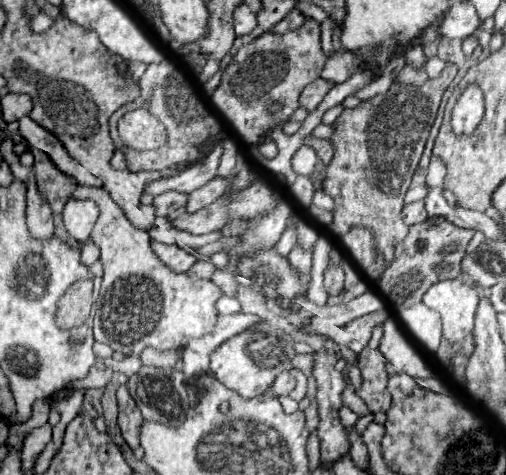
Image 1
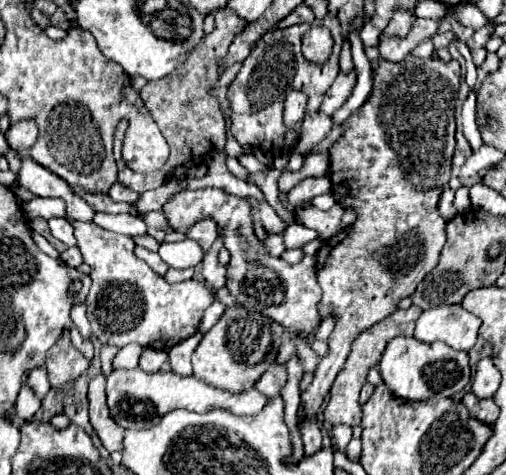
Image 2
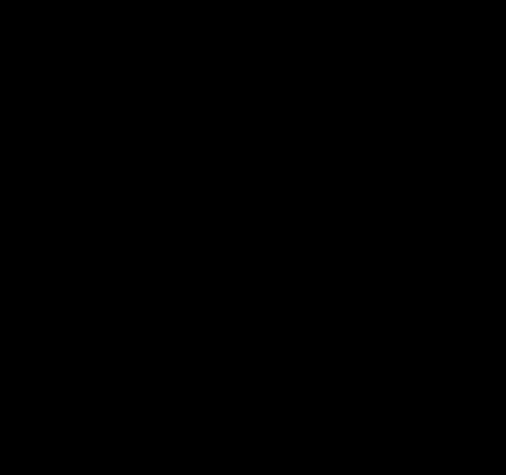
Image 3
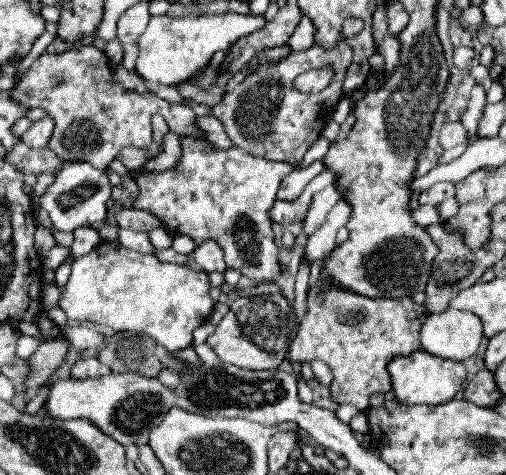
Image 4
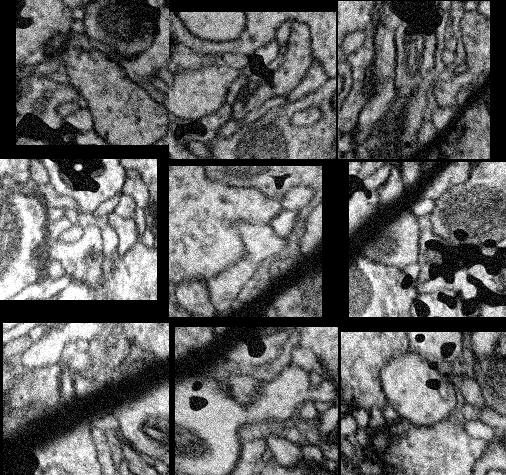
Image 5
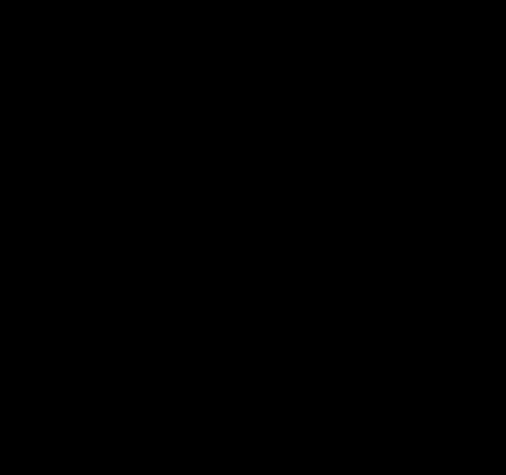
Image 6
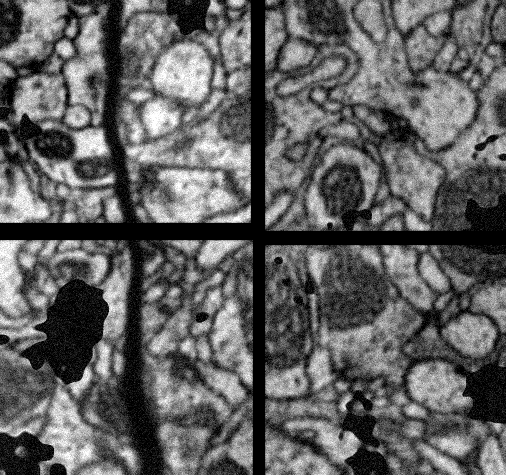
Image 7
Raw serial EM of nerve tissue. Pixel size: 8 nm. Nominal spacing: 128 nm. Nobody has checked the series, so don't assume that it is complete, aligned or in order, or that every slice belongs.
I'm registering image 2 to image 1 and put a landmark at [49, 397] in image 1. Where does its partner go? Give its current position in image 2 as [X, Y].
[23, 397]

